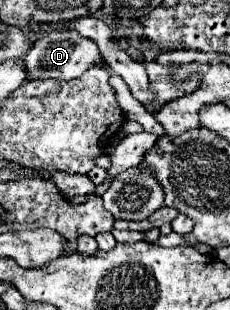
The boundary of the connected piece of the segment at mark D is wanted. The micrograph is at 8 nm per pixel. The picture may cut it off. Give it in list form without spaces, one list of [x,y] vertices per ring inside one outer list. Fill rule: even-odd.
[[[51,31],[47,37],[37,39],[35,45],[31,47],[31,51],[25,55],[25,67],[27,67],[29,81],[49,77],[59,83],[77,79],[89,67],[109,69],[109,65],[103,61],[103,55],[99,53],[99,47],[95,45],[95,41],[91,41],[87,37],[79,37],[79,33],[71,33],[71,31]]]

